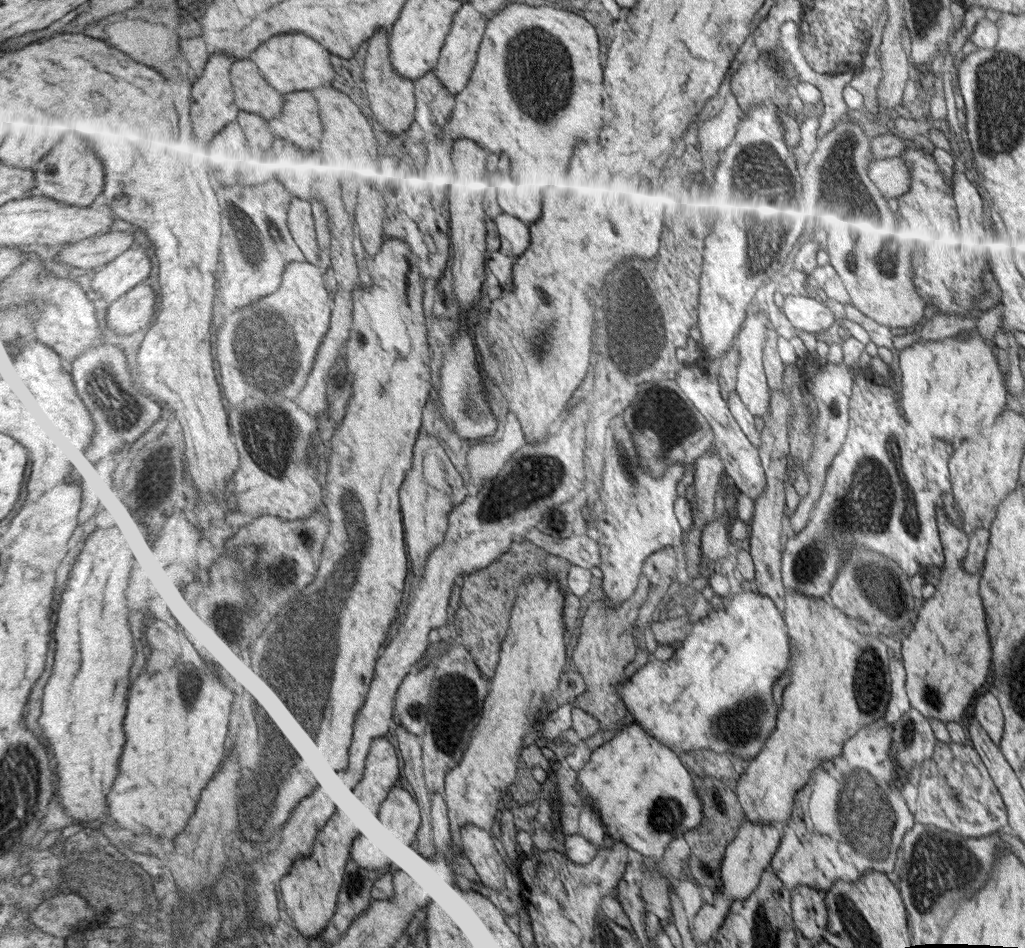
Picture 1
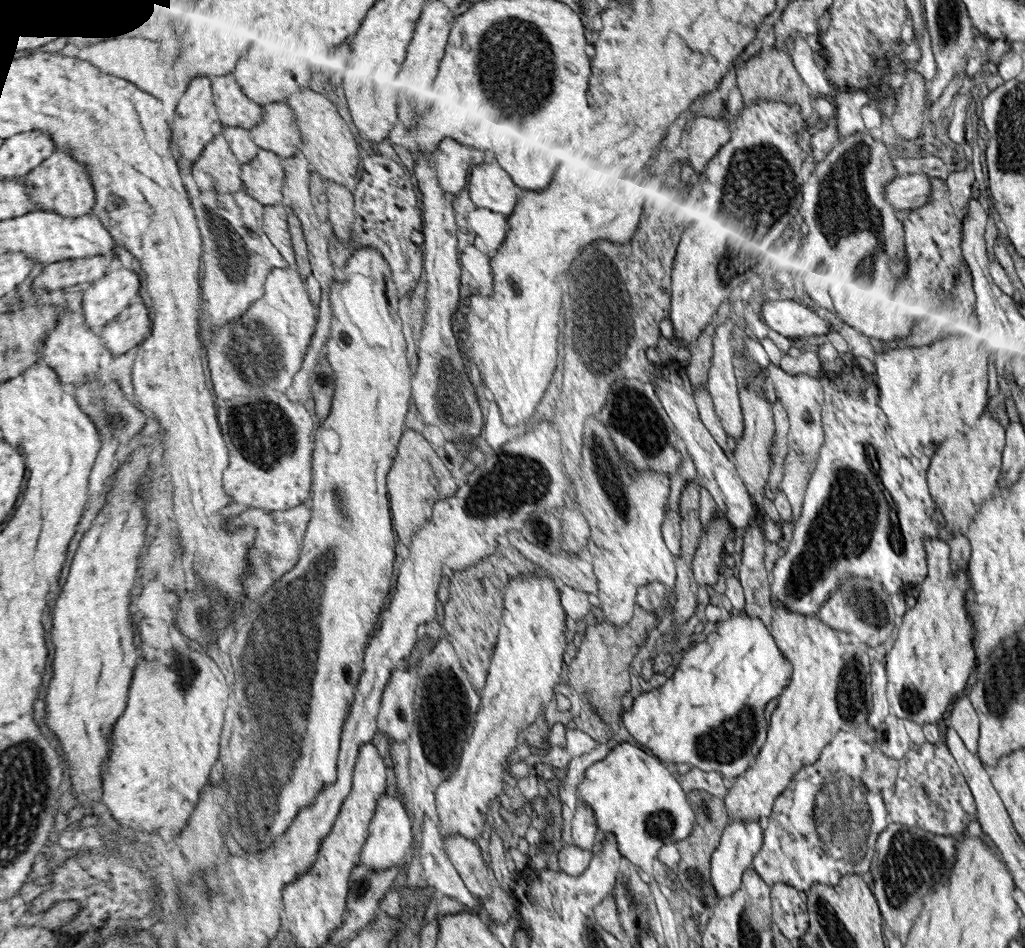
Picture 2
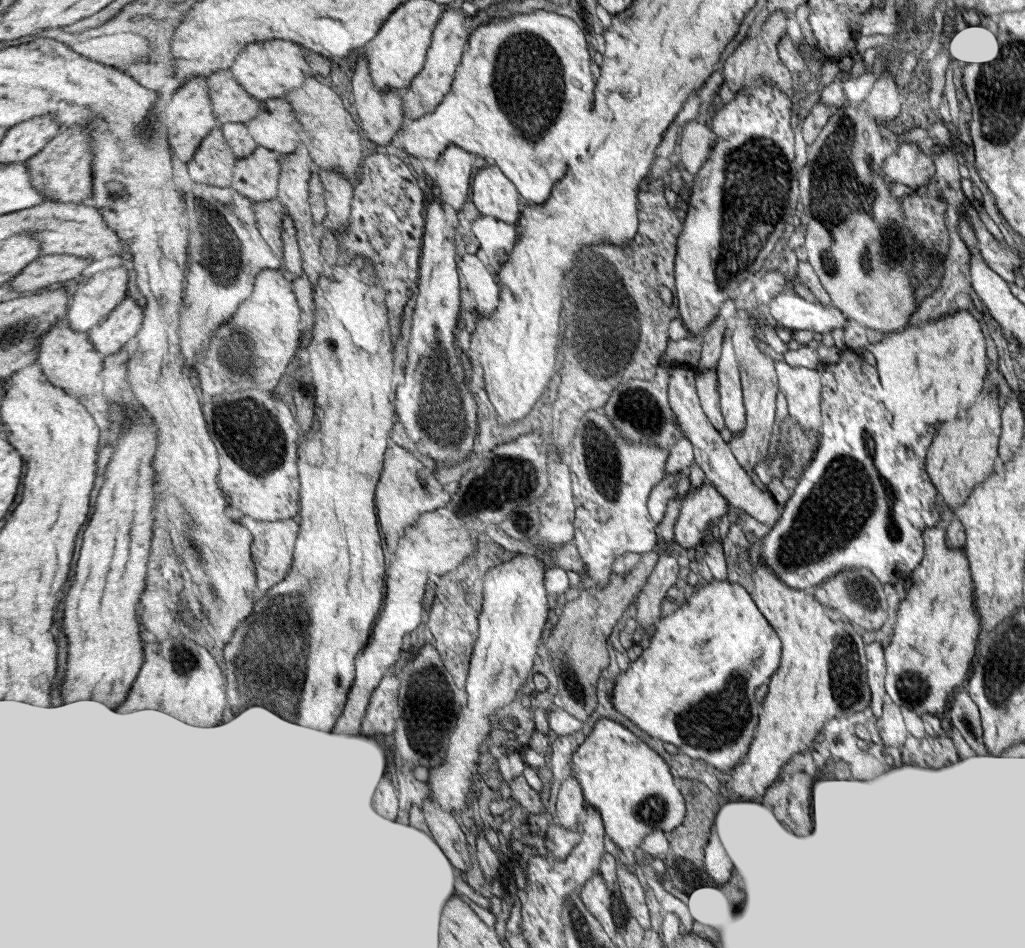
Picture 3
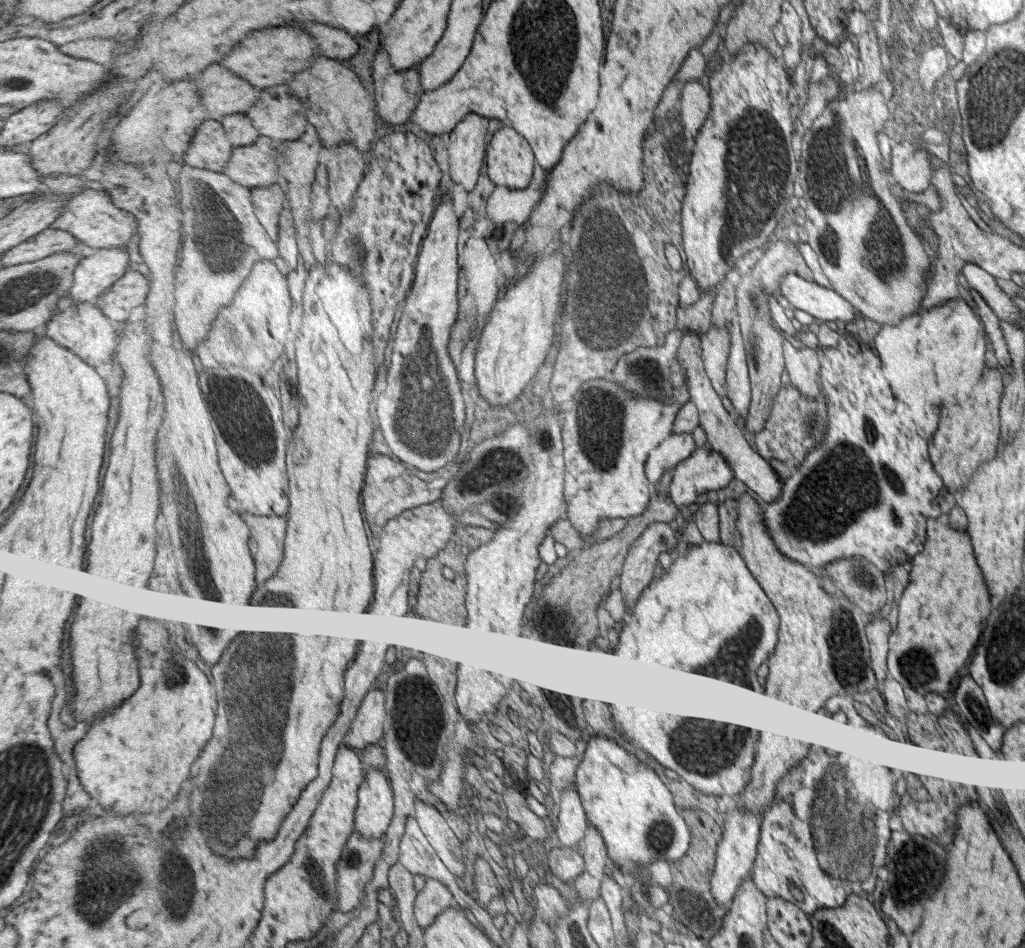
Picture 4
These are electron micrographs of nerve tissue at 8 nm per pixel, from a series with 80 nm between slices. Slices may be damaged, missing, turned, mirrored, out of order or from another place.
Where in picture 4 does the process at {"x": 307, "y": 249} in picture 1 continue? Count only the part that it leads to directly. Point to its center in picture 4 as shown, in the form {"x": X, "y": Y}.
{"x": 270, "y": 201}

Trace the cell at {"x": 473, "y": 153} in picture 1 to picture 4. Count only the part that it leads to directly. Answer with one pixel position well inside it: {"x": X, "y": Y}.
{"x": 467, "y": 143}

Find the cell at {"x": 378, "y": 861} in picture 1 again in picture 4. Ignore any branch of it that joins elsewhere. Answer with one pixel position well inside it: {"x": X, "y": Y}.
{"x": 377, "y": 801}

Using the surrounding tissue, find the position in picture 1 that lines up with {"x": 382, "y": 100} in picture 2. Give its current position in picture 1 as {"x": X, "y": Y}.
{"x": 396, "y": 96}

